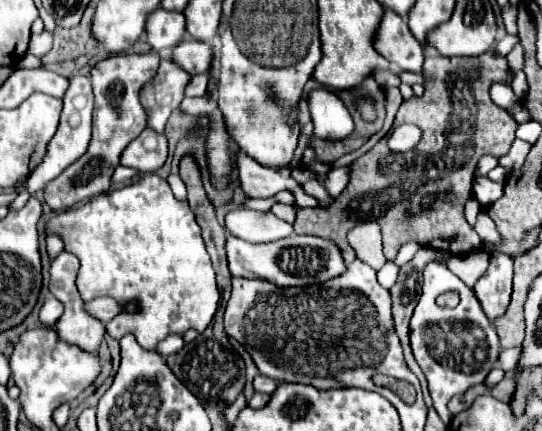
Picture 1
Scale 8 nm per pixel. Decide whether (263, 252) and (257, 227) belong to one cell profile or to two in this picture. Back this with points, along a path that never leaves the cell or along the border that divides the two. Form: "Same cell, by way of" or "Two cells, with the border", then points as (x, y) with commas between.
Two cells, with the border (228, 233), (232, 234), (234, 237), (239, 237), (240, 239), (249, 241), (250, 243), (257, 244), (279, 241), (280, 239), (291, 237), (294, 234)

